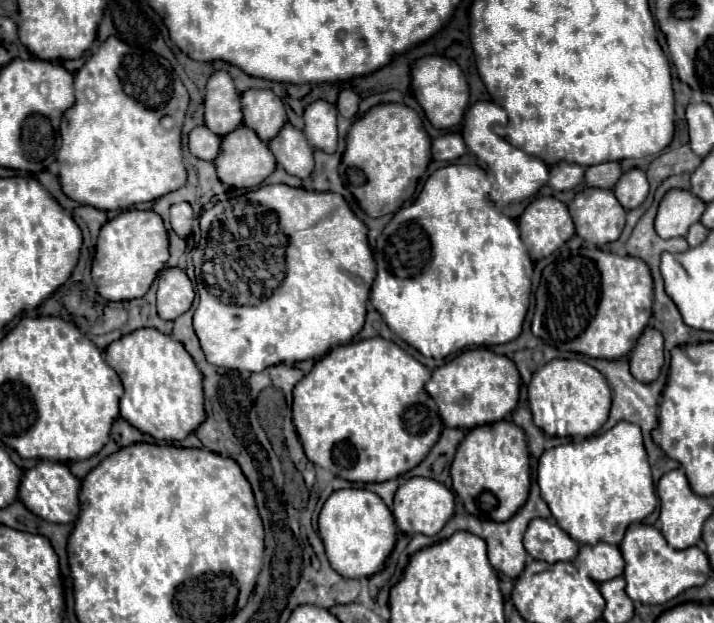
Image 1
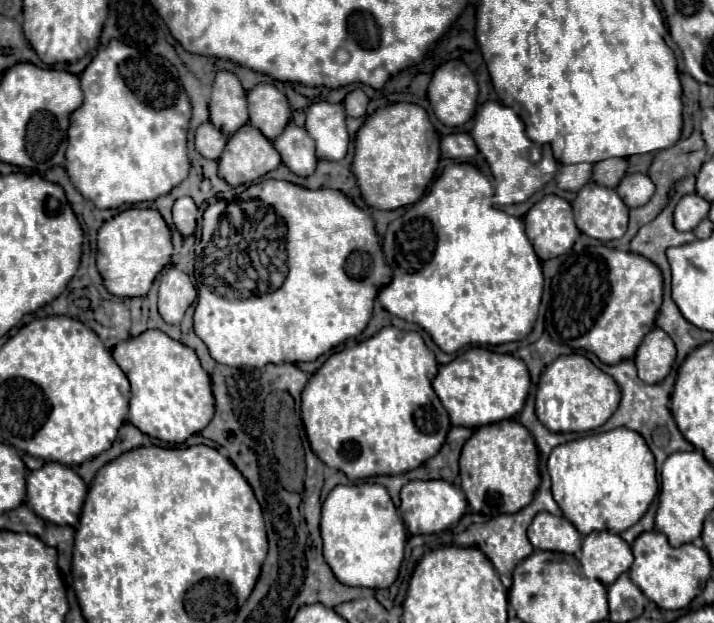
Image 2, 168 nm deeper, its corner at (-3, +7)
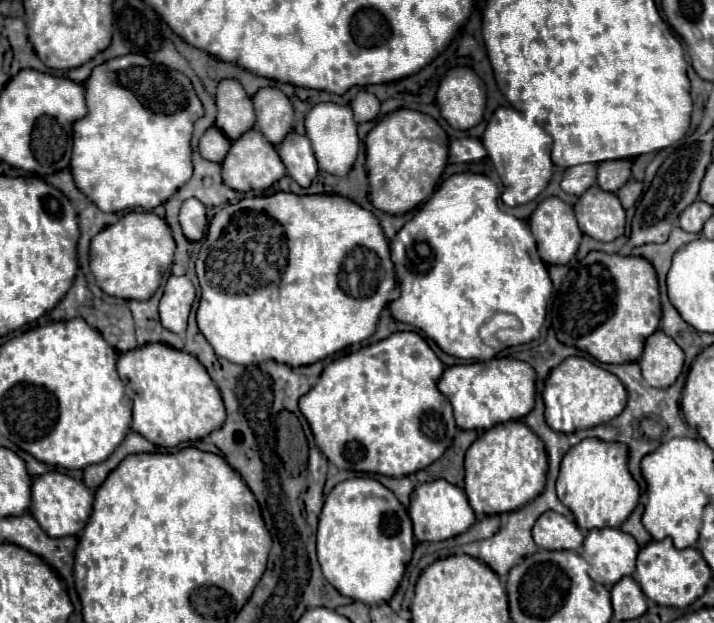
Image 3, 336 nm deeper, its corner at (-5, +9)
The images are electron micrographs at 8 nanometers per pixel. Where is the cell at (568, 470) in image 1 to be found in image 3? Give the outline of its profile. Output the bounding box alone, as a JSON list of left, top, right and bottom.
[556,438,640,530]

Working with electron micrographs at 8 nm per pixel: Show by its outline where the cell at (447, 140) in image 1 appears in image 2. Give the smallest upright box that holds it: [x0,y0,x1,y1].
[440,132,478,160]

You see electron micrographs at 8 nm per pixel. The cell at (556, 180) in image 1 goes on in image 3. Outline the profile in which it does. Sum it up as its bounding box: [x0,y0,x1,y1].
[562,164,596,196]

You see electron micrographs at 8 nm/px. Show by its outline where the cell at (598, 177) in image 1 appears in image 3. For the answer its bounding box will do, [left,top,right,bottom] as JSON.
[598,160,630,192]

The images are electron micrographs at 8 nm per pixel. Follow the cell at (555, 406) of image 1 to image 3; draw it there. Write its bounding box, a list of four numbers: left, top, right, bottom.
[542,356,624,430]

